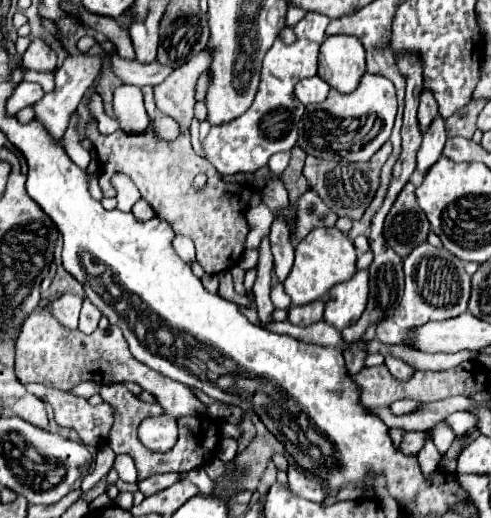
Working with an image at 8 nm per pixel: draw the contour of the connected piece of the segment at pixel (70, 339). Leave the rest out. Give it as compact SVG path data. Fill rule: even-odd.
M60 294L42 298L38 308L26 318L20 330L16 342L16 376L20 378L20 382L22 384L38 382L62 392L70 392L80 382L96 382L96 384L134 382L142 390L150 392L166 412L160 418L146 418L138 430L138 438L150 450L170 450L178 438L176 418L184 416L184 412L186 416L202 414L206 412L206 406L190 392L188 386L172 378L166 378L160 372L154 372L146 364L138 362L128 350L128 344L118 326L112 324L106 330L98 328L90 336L82 334L80 330L68 330L66 326L62 326L48 310L48 304L52 304L56 298L60 298Z

